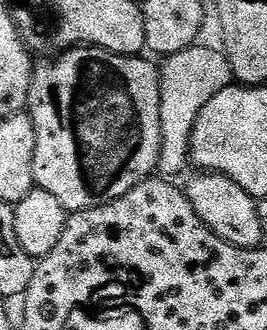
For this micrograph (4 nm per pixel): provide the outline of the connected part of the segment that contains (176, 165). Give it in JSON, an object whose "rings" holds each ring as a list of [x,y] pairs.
{"rings":[[[194,46],[185,48],[174,56],[164,57],[161,70],[161,101],[159,122],[161,123],[161,157],[158,169],[165,172],[181,172],[190,163],[189,143],[193,127],[203,106],[219,94],[219,90],[234,83],[233,71],[224,51]]]}

